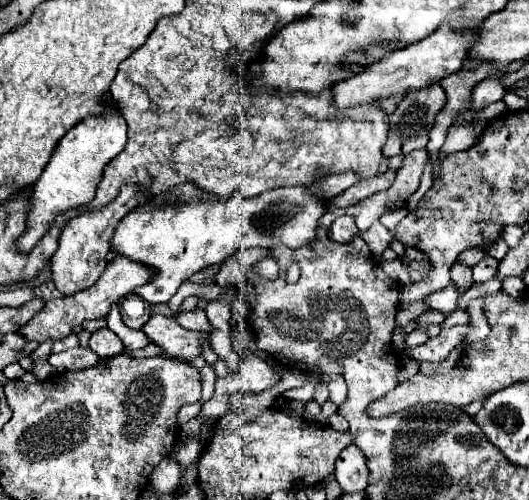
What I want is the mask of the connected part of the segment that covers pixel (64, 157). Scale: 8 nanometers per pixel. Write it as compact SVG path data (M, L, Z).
M118 113L104 117L88 117L86 121L80 121L76 129L70 129L54 149L50 163L30 191L26 229L16 239L18 249L32 249L48 233L50 225L60 213L88 205L96 197L96 189L104 177L106 165L124 149L124 145L126 121Z

